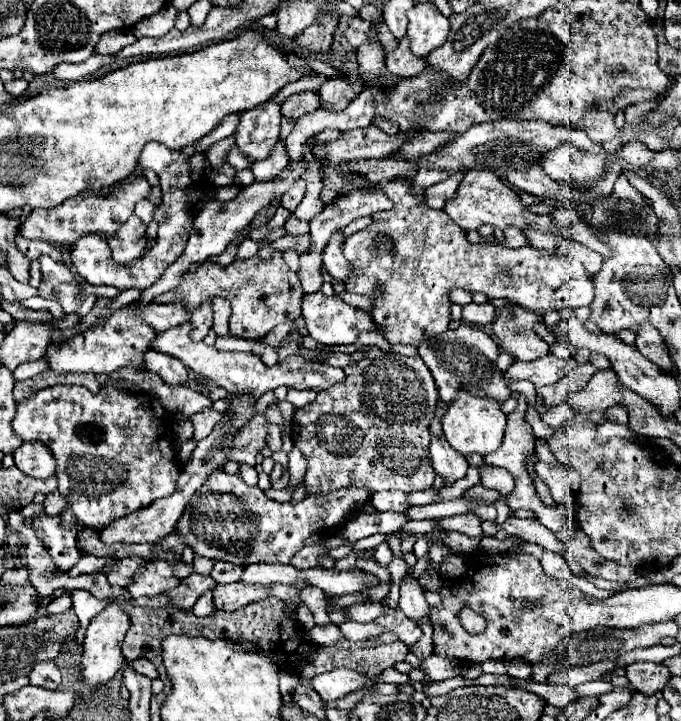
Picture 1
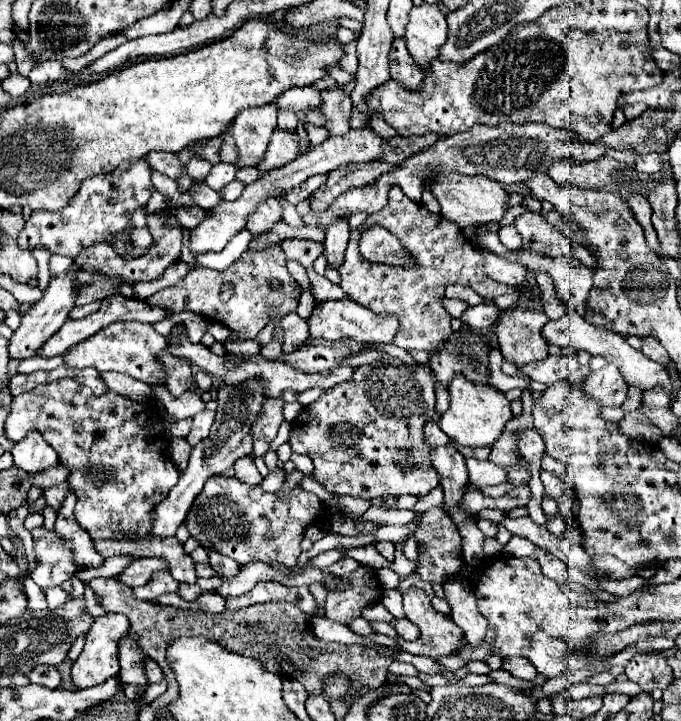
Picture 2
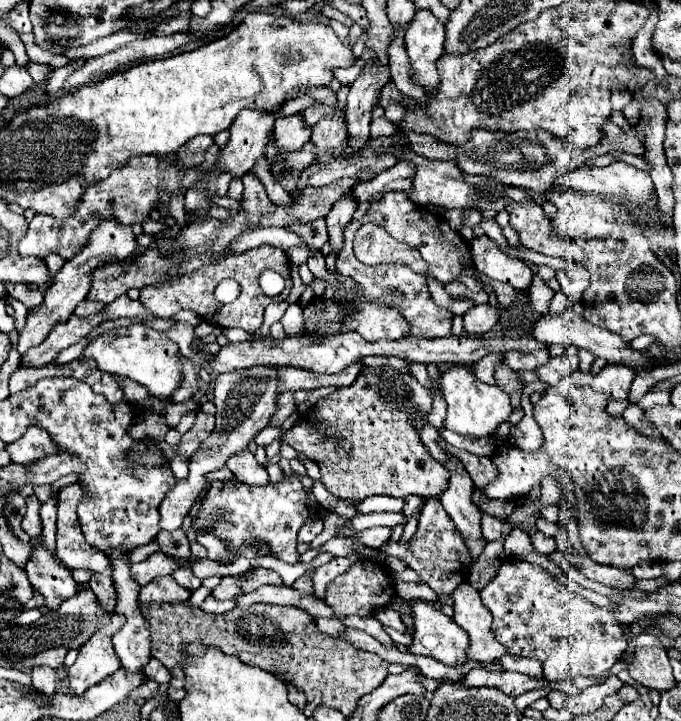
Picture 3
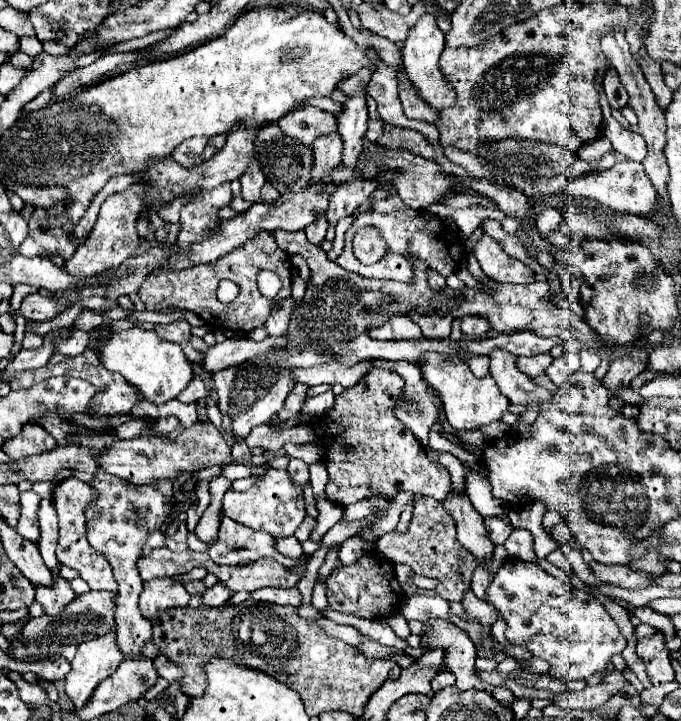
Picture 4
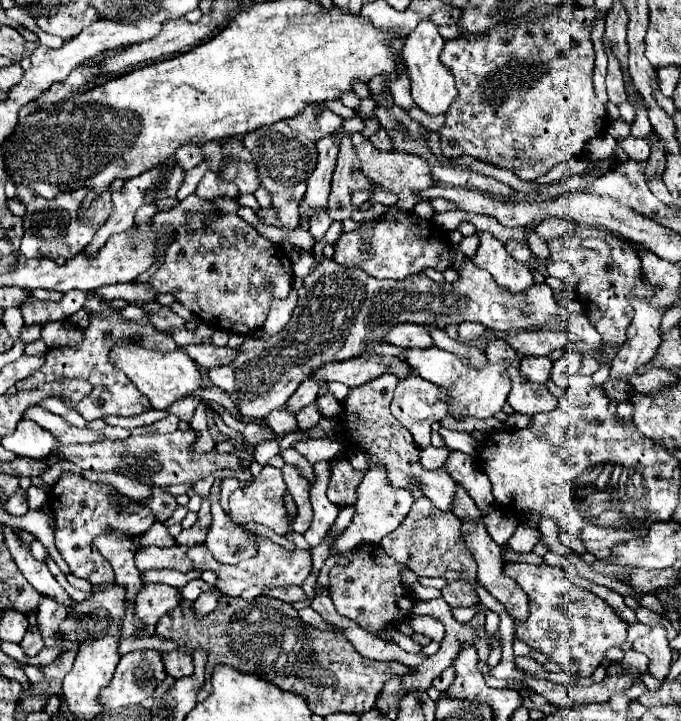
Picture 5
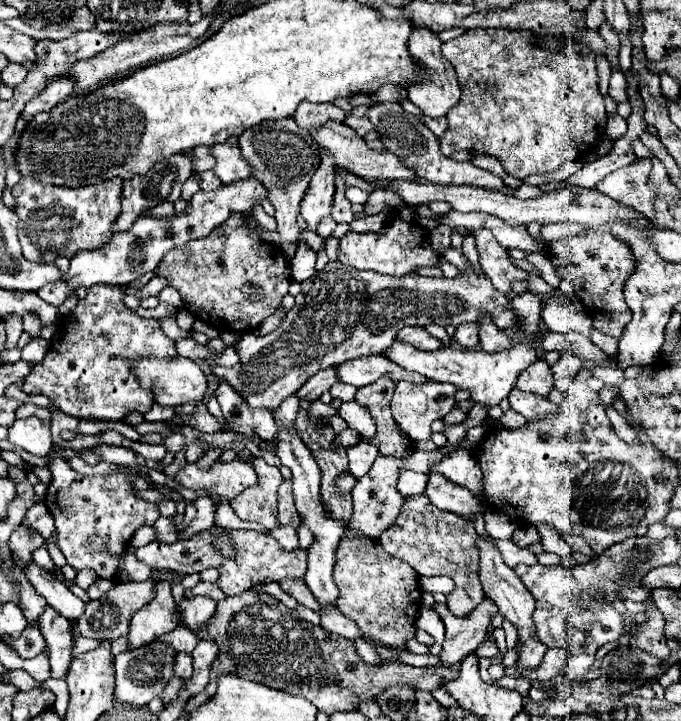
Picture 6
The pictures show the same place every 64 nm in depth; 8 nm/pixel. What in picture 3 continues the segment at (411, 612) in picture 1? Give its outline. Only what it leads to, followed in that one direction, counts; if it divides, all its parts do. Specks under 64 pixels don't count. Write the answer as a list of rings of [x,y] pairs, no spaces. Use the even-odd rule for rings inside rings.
[[[416,602],[414,608],[414,644],[412,654],[432,656],[446,666],[466,666],[468,664],[468,634],[446,614],[432,608],[428,602]]]

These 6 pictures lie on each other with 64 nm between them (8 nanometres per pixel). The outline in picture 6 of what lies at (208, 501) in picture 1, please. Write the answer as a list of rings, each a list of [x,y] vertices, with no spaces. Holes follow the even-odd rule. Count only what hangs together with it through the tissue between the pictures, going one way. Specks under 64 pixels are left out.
[[[254,458],[254,470],[260,476],[260,484],[256,484],[256,488],[248,488],[248,492],[242,492],[230,502],[230,506],[242,520],[276,528],[276,488],[280,486],[282,474],[276,466],[266,464],[262,458]]]

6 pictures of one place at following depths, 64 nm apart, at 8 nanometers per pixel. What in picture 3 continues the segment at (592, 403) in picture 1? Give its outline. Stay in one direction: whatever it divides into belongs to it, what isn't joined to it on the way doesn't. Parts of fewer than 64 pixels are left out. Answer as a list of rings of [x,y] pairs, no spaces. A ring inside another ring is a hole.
[[[608,364],[598,376],[592,380],[592,388],[604,392],[608,398],[624,400],[628,398],[630,384],[636,376],[636,370],[626,364]]]

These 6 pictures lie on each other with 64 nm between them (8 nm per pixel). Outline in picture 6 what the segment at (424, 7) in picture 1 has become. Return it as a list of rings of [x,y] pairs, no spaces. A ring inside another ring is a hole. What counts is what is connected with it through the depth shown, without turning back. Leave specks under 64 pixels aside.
[[[416,28],[416,32],[408,40],[408,48],[410,48],[412,58],[418,60],[418,64],[422,68],[426,68],[426,70],[422,70],[424,82],[410,86],[408,88],[408,98],[410,98],[412,104],[416,104],[430,118],[442,118],[442,116],[446,116],[446,112],[450,108],[454,108],[458,104],[460,96],[462,96],[462,90],[460,90],[460,84],[458,84],[454,66],[442,56],[440,46],[442,46],[440,38],[434,32],[430,32],[428,28]]]

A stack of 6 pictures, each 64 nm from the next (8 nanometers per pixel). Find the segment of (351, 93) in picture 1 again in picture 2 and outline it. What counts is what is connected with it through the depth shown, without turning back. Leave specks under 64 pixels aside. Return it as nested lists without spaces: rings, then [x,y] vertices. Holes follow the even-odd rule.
[[[340,86],[322,92],[322,114],[326,118],[324,128],[330,132],[330,138],[344,136],[350,130],[350,116],[352,116],[352,102],[342,92]]]

